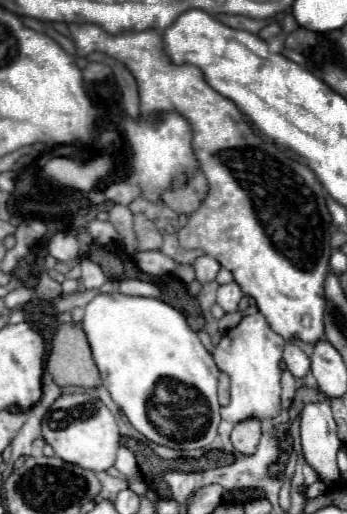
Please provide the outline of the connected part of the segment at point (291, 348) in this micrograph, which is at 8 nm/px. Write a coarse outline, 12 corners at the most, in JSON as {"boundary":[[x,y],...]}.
{"boundary":[[293,342],[285,344],[283,362],[295,378],[305,378],[311,360]]}

